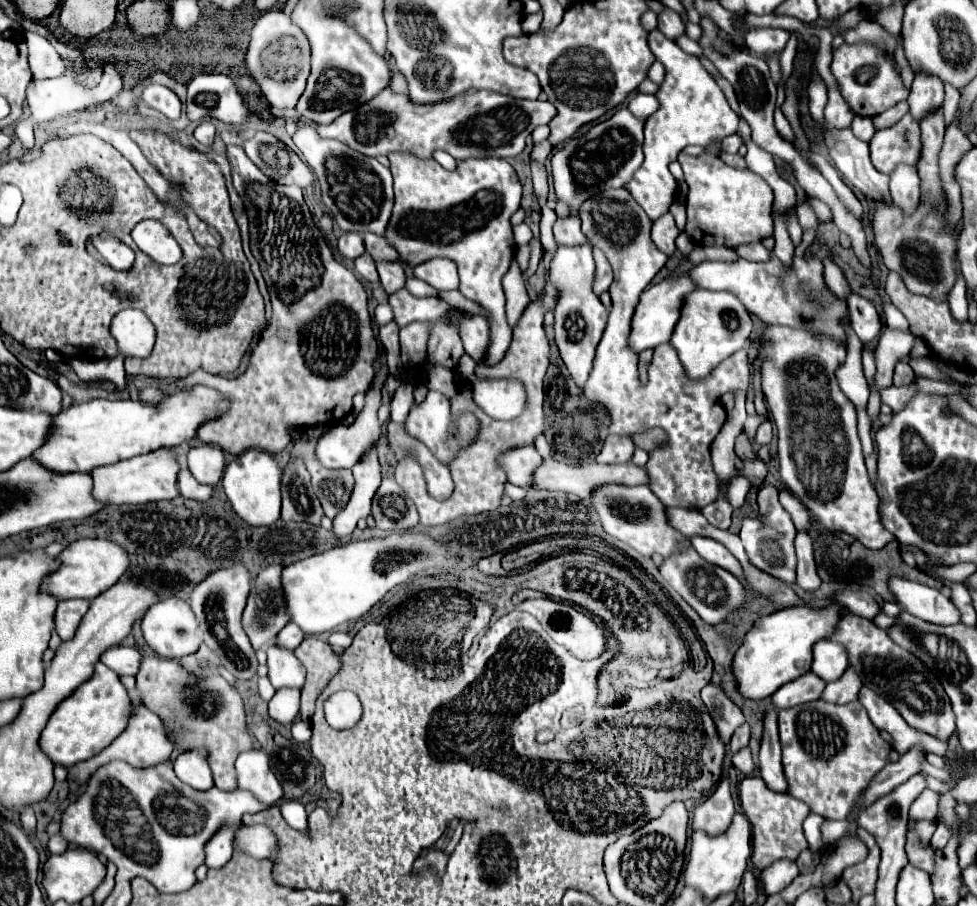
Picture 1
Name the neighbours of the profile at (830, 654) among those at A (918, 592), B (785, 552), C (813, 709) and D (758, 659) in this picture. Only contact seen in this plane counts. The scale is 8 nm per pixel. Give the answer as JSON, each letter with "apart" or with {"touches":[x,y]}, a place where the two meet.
{"A":"apart","B":"apart","C":"apart","D":{"touches":[811,652]}}

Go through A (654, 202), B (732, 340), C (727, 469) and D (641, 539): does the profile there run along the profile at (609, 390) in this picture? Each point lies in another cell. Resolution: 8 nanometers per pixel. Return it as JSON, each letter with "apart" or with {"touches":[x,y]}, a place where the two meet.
{"A":{"touches":[638,203]},"B":{"touches":[709,371]},"C":{"touches":[710,450]},"D":{"touches":[656,494]}}

